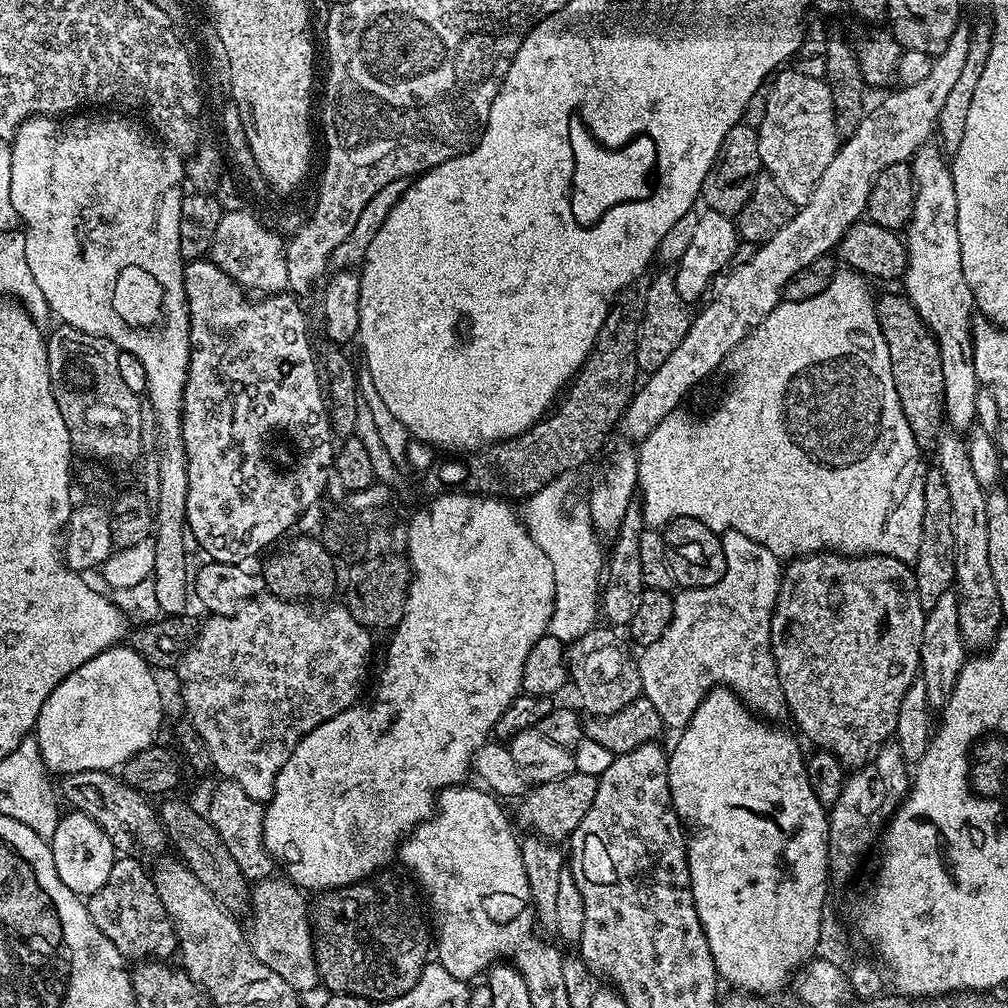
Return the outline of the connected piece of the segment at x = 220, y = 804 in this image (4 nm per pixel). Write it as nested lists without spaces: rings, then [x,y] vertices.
[[[227,778],[219,782],[221,784],[213,790],[212,797],[208,800],[208,820],[214,826],[214,830],[218,830],[222,842],[226,842],[226,850],[230,850],[234,862],[238,862],[238,870],[242,870],[249,882],[269,879],[273,875],[274,861],[264,845],[265,805],[250,798],[250,794],[246,794],[246,790],[238,786],[238,782]]]

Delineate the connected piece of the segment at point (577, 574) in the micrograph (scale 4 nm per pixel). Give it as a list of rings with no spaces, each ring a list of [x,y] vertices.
[[[552,481],[523,501],[522,519],[530,538],[550,558],[554,570],[554,610],[550,614],[547,635],[565,642],[575,641],[597,623],[598,581],[606,567],[606,552],[600,549],[601,537],[587,515],[571,516],[560,512],[564,500],[563,483]]]

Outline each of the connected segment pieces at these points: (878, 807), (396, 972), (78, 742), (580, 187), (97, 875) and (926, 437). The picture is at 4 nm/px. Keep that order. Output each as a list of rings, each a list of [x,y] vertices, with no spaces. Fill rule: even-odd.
[[[895,742],[881,744],[868,763],[847,773],[842,794],[828,812],[828,870],[835,883],[844,884],[855,874],[868,847],[877,843],[882,829],[908,797],[909,787],[910,768]]]
[[[381,870],[374,876],[369,876],[367,880],[360,880],[356,884],[348,884],[344,888],[334,888],[326,892],[321,892],[315,897],[316,901],[310,904],[310,923],[314,929],[314,943],[316,946],[316,970],[318,980],[321,985],[325,984],[332,994],[354,994],[373,1002],[382,1000],[393,1000],[406,990],[410,990],[418,982],[425,964],[430,960],[430,924],[424,921],[424,916],[420,913],[420,904],[416,901],[417,889],[411,883],[407,884],[400,876],[395,876],[392,870]]]
[[[130,646],[107,648],[71,671],[54,688],[53,693],[42,704],[36,719],[34,735],[39,744],[44,767],[53,775],[69,776],[78,772],[95,774],[123,767],[130,757],[153,747],[161,726],[162,692],[155,678],[155,671]]]
[[[636,136],[620,148],[608,148],[592,139],[592,148],[574,150],[575,170],[568,185],[571,214],[580,225],[590,225],[608,209],[648,196],[656,166],[656,151],[650,138]]]
[[[65,811],[58,822],[58,830],[54,830],[54,838],[50,841],[54,854],[54,866],[58,870],[58,878],[70,886],[77,896],[87,898],[92,896],[110,878],[110,870],[118,859],[118,851],[112,845],[110,837],[104,833],[104,824],[96,820],[87,811]]]
[[[888,292],[876,300],[876,317],[882,330],[882,338],[886,338],[886,346],[890,350],[890,374],[894,374],[894,390],[898,390],[898,402],[902,402],[902,410],[906,414],[906,422],[910,422],[910,430],[921,450],[932,450],[936,446],[936,437],[942,431],[942,411],[944,407],[944,379],[942,378],[942,358],[938,350],[936,336],[922,322],[918,310],[908,301],[907,296]]]

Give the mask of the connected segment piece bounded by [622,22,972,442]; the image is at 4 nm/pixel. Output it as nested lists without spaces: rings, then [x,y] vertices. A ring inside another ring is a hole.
[[[967,23],[957,24],[954,34],[950,34],[950,42],[946,42],[946,50],[933,59],[926,78],[914,85],[897,87],[897,92],[890,93],[873,112],[871,109],[854,135],[837,147],[834,158],[830,158],[830,166],[822,170],[822,178],[818,178],[814,186],[814,194],[793,211],[786,226],[759,245],[750,262],[732,268],[719,281],[720,289],[716,293],[713,291],[712,301],[691,317],[689,329],[678,342],[677,349],[645,379],[648,380],[645,384],[643,381],[633,391],[627,408],[623,409],[624,432],[633,436],[633,441],[644,440],[666,417],[677,411],[680,399],[695,384],[727,361],[728,355],[748,333],[781,303],[782,289],[798,270],[835,249],[844,231],[865,215],[873,178],[882,174],[886,166],[911,161],[916,150],[929,141],[931,136],[928,135],[933,135],[938,114],[942,114],[942,106],[946,103],[946,94],[950,94],[960,77],[971,37],[972,30]]]

